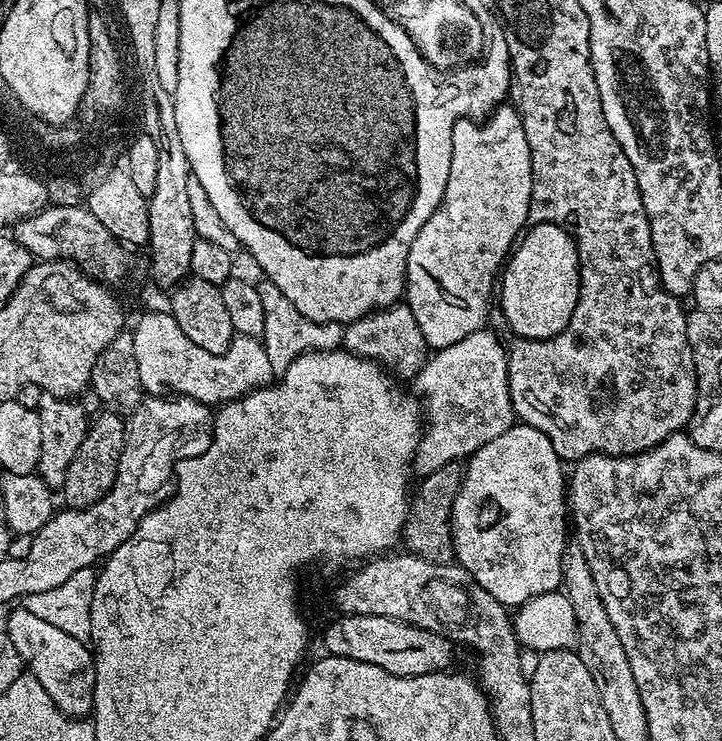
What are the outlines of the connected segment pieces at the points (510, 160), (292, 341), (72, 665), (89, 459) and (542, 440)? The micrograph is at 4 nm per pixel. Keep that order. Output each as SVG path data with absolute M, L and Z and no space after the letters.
M497 107L483 122L477 122L472 118L457 121L452 131L450 174L446 182L444 197L436 208L436 212L430 214L426 226L422 226L422 230L418 230L418 238L414 238L414 242L410 246L408 279L406 281L406 302L414 314L414 319L418 322L418 327L422 329L422 335L426 338L429 349L432 350L454 346L454 342L462 342L462 338L466 338L466 334L474 334L474 330L485 327L486 321L484 319L488 316L488 299L491 296L493 299L494 285L497 283L498 273L517 243L522 229L529 223L528 207L530 206L530 198L532 197L532 159L530 158L530 146L526 142L526 130L520 121L519 111L515 107L504 107Z
M267 278L261 279L258 287L262 298L262 322L264 323L264 334L262 343L266 350L266 358L270 358L270 366L273 373L283 374L290 366L290 362L303 352L326 352L341 347L345 325L334 322L314 322L274 286L274 282Z
M27 606L16 608L9 614L6 631L27 671L38 678L46 694L54 698L54 706L58 706L58 710L67 716L87 717L92 711L96 681L96 657L93 649L85 641L66 634L66 630L58 630L58 626L46 622L43 614L30 614Z
M100 410L89 419L88 433L82 438L82 446L78 446L78 454L74 454L70 466L66 466L62 495L67 507L89 508L108 493L116 477L120 452L124 448L125 431L126 420L119 412Z
M516 422L508 427L506 434L498 434L494 442L486 442L486 446L479 448L473 456L469 456L466 461L466 467L463 469L463 480L457 496L453 500L451 508L451 526L453 536L453 550L455 552L455 563L474 578L498 602L505 606L519 606L530 598L538 594L557 591L562 584L562 558L564 550L570 540L570 509L568 506L568 493L566 491L566 468L562 463L560 456L555 452L550 438L542 430L536 429L532 425Z

